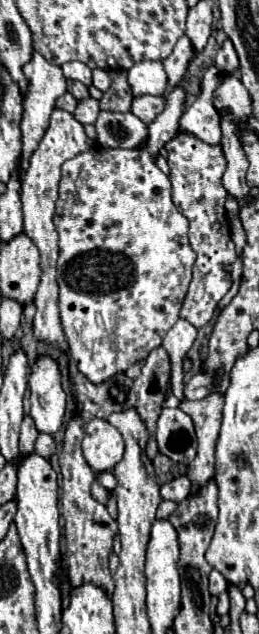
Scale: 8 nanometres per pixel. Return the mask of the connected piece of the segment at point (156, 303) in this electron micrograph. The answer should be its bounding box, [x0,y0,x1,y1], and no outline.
[53,85,195,385]

